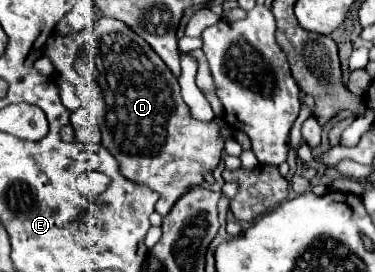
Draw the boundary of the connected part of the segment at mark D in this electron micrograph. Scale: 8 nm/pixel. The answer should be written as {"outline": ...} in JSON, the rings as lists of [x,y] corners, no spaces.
{"outline":[[[97,18],[91,26],[77,34],[59,36],[53,34],[43,48],[43,54],[51,58],[55,70],[75,86],[79,108],[93,110],[101,128],[101,144],[117,158],[121,174],[135,184],[145,184],[161,194],[155,210],[165,216],[175,200],[187,192],[193,184],[205,182],[205,172],[219,166],[223,142],[219,138],[219,122],[197,122],[191,118],[187,104],[181,98],[181,90],[173,72],[153,52],[153,48],[137,36],[123,22],[113,18]]]}

